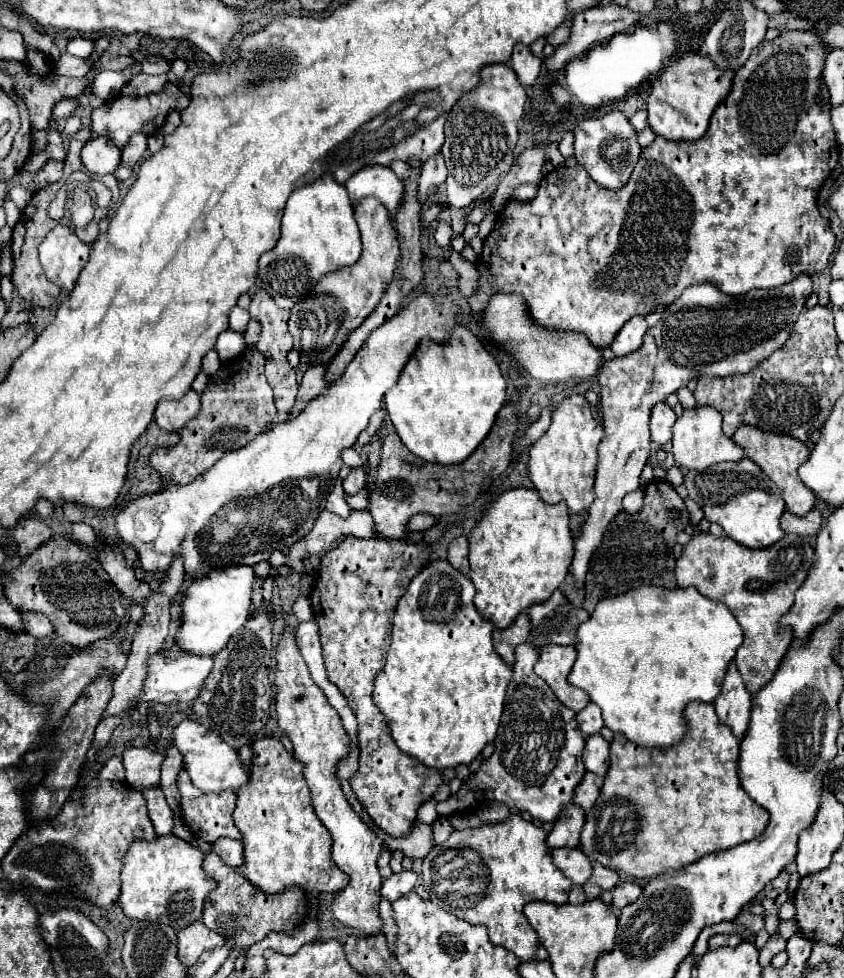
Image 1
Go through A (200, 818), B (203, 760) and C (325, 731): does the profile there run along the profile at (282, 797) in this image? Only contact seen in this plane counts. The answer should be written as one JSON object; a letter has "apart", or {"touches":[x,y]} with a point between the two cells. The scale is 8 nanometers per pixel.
{"A":{"touches":[233,818]},"B":{"touches":[245,784]},"C":{"touches":[321,822]}}

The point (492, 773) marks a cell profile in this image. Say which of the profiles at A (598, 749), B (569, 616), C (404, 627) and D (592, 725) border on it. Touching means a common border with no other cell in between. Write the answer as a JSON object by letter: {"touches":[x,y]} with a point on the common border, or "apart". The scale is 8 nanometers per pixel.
{"A":{"touches":[582,750]},"B":{"touches":[533,645]},"C":{"touches":[503,703]},"D":{"touches":[579,726]}}

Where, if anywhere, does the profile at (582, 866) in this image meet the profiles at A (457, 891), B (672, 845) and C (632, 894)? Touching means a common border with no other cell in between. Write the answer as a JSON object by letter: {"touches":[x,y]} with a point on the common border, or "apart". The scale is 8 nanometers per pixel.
{"A":{"touches":[560,869]},"B":{"touches":[585,854]},"C":"apart"}

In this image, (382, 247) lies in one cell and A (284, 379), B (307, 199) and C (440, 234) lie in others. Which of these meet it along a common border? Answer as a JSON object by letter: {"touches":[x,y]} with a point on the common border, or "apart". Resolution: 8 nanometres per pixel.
{"A":{"touches":[289,330]},"B":{"touches":[340,267]},"C":"apart"}

